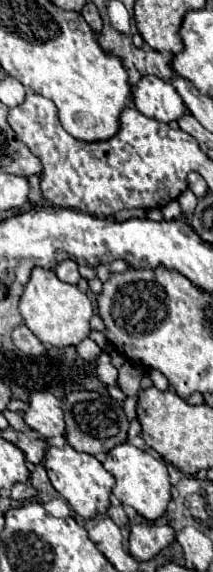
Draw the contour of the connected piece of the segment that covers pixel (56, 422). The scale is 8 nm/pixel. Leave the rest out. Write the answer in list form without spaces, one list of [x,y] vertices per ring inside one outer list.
[[[33,393],[29,399],[29,411],[23,415],[23,419],[45,439],[65,435],[63,409],[51,393]]]

